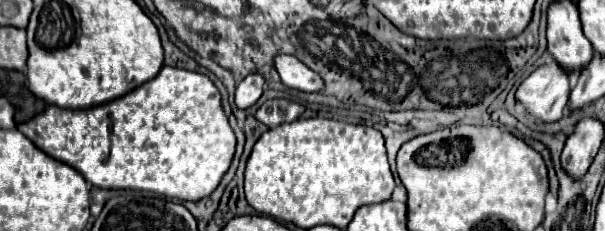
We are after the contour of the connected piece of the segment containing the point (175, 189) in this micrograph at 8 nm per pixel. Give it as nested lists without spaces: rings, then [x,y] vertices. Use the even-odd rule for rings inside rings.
[[[162,66],[160,74],[156,74],[150,82],[144,82],[142,86],[134,88],[130,94],[124,94],[122,98],[116,98],[114,102],[84,110],[46,106],[42,113],[18,126],[24,128],[20,132],[36,147],[54,160],[70,164],[84,176],[88,184],[96,188],[144,190],[167,200],[181,202],[196,202],[210,196],[230,168],[236,150],[236,136],[222,112],[220,92],[214,82],[204,74],[172,66]]]

